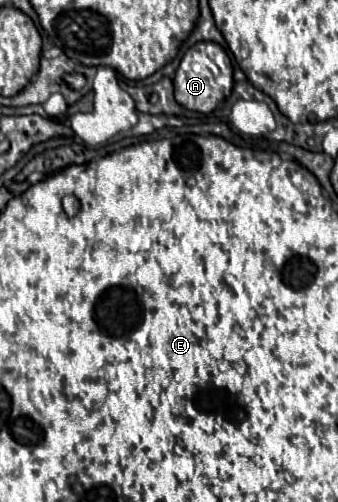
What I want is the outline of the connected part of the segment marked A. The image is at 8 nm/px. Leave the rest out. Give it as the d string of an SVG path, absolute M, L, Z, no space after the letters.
M200 41L184 53L184 57L176 69L173 85L175 99L182 107L186 107L190 111L198 111L198 113L212 113L232 93L234 76L230 58L218 43Z

